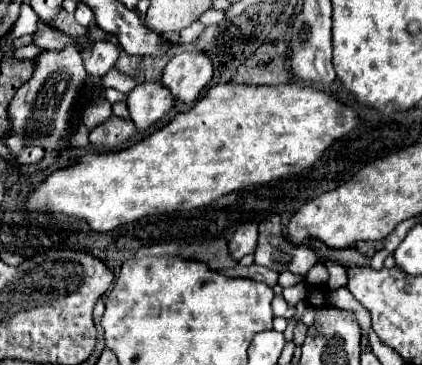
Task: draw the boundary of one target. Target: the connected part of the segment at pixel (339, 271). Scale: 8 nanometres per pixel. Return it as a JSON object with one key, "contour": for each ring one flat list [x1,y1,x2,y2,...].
{"contour":[[320,259,326,267,328,267,328,273,330,273,330,279,328,283,332,281,330,289,338,289,338,287,344,287,346,285,346,269,342,265,336,265,334,261,328,261,328,259]]}

